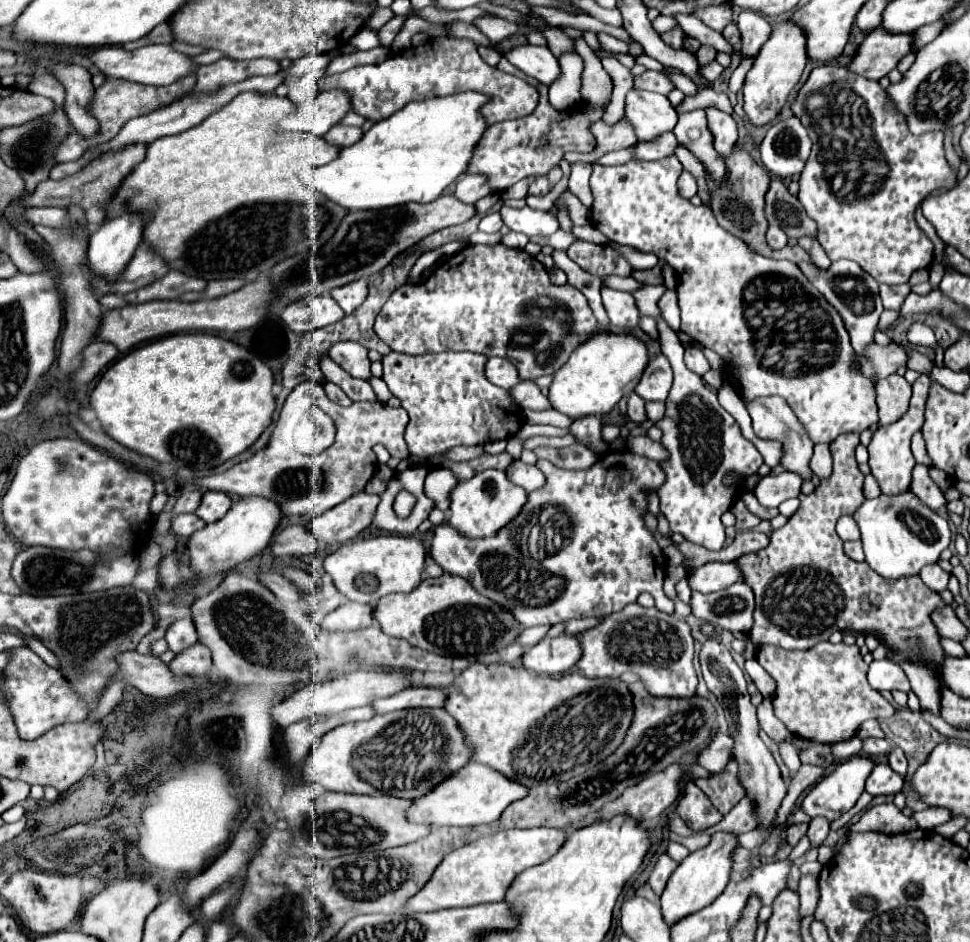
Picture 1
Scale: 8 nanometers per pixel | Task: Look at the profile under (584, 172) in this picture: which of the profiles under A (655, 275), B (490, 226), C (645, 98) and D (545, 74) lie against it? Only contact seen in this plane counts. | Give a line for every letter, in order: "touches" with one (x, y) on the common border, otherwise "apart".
A: apart
B: apart
C: apart
D: apart

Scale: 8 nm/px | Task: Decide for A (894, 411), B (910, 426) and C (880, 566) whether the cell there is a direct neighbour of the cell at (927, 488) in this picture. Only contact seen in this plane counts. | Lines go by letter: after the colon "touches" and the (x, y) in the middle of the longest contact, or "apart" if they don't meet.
A: apart
B: touches (911, 477)
C: touches (922, 501)

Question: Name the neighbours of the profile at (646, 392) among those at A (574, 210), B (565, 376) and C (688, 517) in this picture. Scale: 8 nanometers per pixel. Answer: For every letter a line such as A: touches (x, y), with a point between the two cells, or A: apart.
A: apart
B: touches (640, 376)
C: touches (672, 373)

